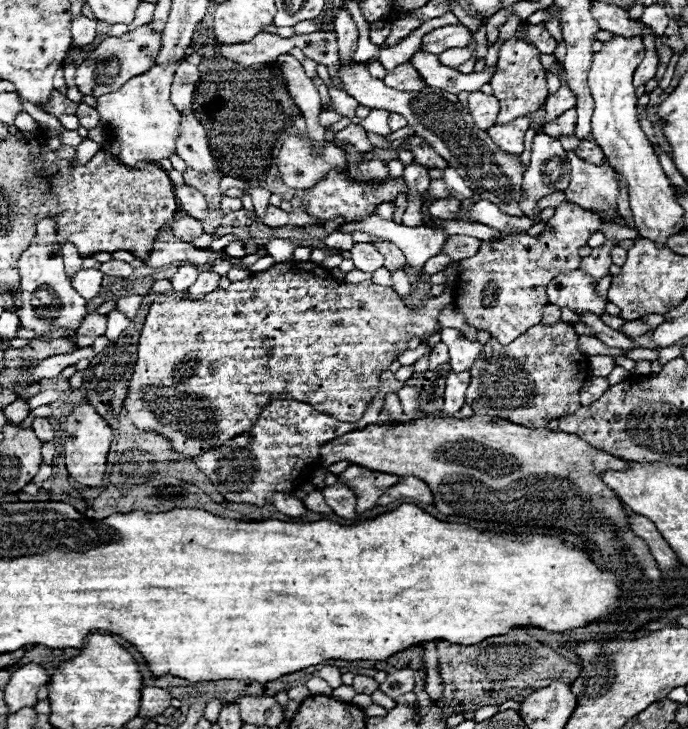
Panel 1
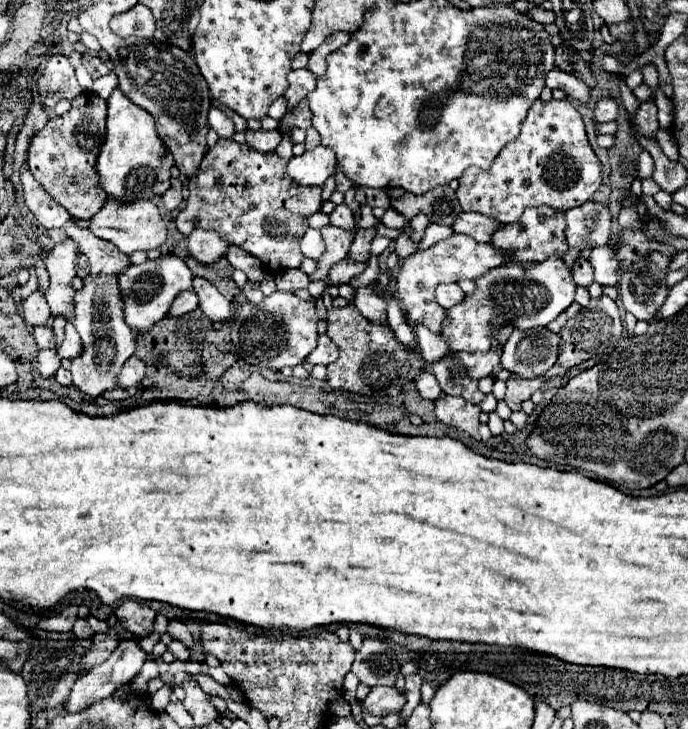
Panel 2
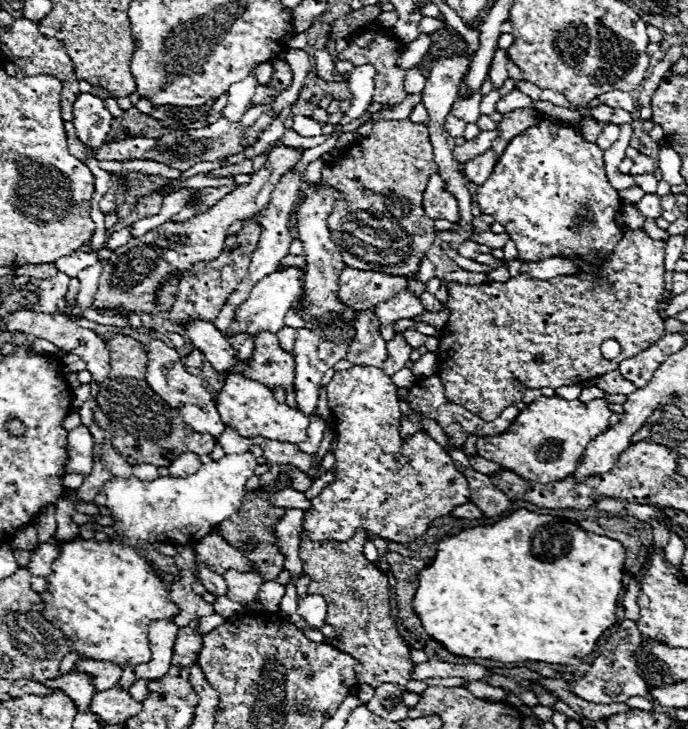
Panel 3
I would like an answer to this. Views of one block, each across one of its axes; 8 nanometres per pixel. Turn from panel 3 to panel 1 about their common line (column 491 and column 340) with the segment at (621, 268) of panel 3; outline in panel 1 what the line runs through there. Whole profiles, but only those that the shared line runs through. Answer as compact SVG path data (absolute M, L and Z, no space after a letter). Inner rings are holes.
M282 262L282 264L274 264L270 270L260 272L260 274L252 274L246 280L240 282L232 282L228 290L216 288L214 292L208 292L202 300L190 300L190 298L176 298L174 294L158 294L150 306L150 312L146 316L144 328L140 332L140 340L138 340L138 360L134 364L134 372L128 384L128 392L124 398L124 410L130 416L132 424L136 424L138 430L142 432L156 432L160 436L164 436L166 440L170 440L172 448L180 454L184 454L186 458L194 458L210 448L218 448L222 446L226 440L242 434L244 430L248 430L254 420L258 418L258 410L262 410L268 402L272 402L274 398L294 398L298 402L310 402L316 410L322 410L326 414L332 414L332 418L338 418L342 422L358 422L362 412L366 410L368 402L374 398L374 394L378 392L380 386L380 372L388 370L392 360L396 360L398 352L402 352L408 344L410 338L414 336L432 336L432 334L440 334L442 326L438 324L438 316L440 312L452 304L452 290L446 288L440 296L432 296L432 298L424 298L420 306L406 306L406 302L390 288L390 286L378 286L372 280L366 282L358 282L358 284L346 284L342 280L336 280L332 276L332 272L320 264L314 262Z

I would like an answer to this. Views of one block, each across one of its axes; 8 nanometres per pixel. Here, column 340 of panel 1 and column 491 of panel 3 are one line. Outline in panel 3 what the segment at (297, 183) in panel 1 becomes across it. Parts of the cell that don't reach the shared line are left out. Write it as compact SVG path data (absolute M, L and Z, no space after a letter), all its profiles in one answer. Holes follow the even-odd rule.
M486 150L486 152L480 154L478 158L472 158L470 162L466 162L464 168L462 168L462 172L464 172L464 176L466 176L472 184L482 186L482 184L488 180L488 176L492 174L492 170L494 170L494 166L496 166L496 160L498 160L498 156L496 156L492 150Z

